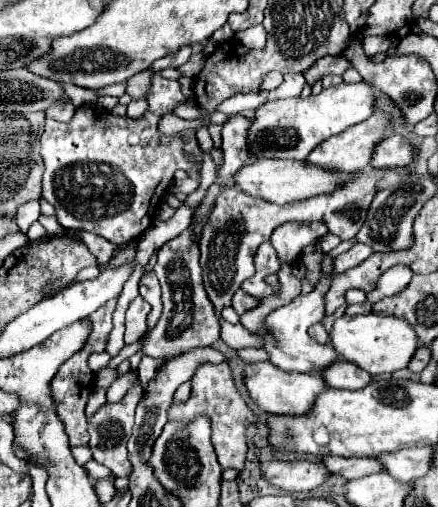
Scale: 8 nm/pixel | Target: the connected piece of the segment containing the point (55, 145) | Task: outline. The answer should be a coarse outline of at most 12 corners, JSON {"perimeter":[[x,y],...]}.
{"perimeter":[[156,76],[136,120],[96,106],[46,120],[42,196],[68,232],[124,244],[176,170],[200,176],[186,98]]}

